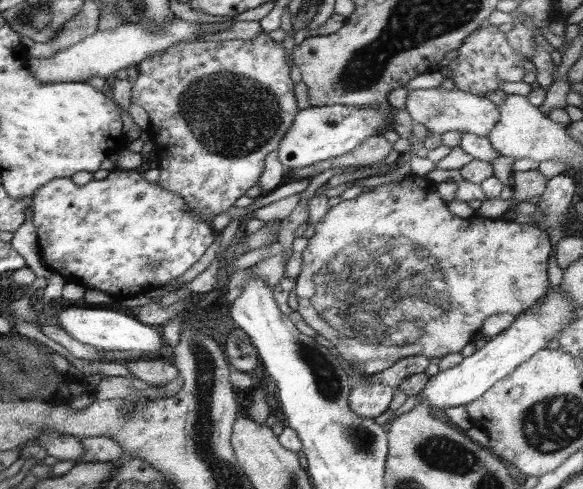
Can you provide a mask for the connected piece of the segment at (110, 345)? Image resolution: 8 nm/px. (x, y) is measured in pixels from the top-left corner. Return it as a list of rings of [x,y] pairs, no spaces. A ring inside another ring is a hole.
[[[69,307],[63,311],[57,311],[55,325],[65,329],[73,339],[93,345],[97,349],[105,349],[111,353],[121,353],[121,351],[139,351],[139,353],[161,353],[167,355],[167,351],[159,351],[161,347],[169,347],[171,343],[167,339],[173,339],[171,335],[159,335],[153,325],[143,325],[137,321],[137,315],[129,317],[117,311],[107,311],[107,309],[81,309],[81,307]]]

